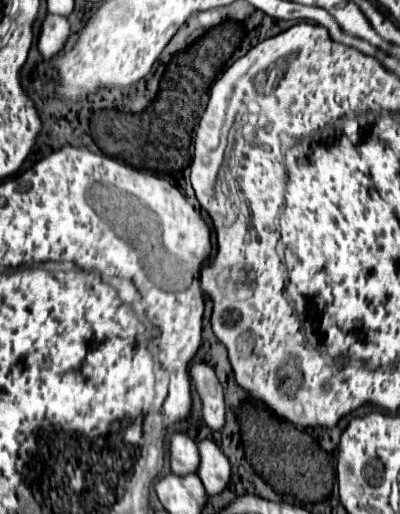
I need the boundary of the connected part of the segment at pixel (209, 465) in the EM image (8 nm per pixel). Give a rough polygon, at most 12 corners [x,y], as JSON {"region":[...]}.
{"region":[[210,440],[198,442],[198,476],[208,496],[222,494],[230,460]]}

